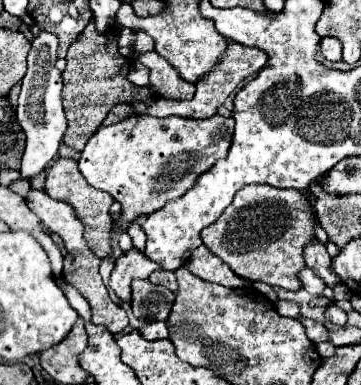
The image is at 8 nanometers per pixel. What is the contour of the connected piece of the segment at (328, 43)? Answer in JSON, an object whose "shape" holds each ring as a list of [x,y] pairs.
{"shape":[[[323,38],[321,40],[321,54],[331,62],[341,60],[341,42],[337,38]]]}

